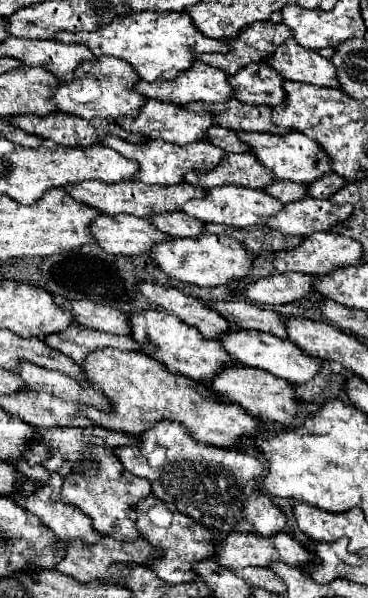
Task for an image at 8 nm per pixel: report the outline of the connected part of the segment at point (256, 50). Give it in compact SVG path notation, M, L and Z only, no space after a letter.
M255 22L237 38L229 40L231 52L205 54L201 60L225 70L227 74L235 74L237 70L241 70L241 66L247 66L251 62L265 62L265 58L289 38L293 38L293 32L285 24Z

